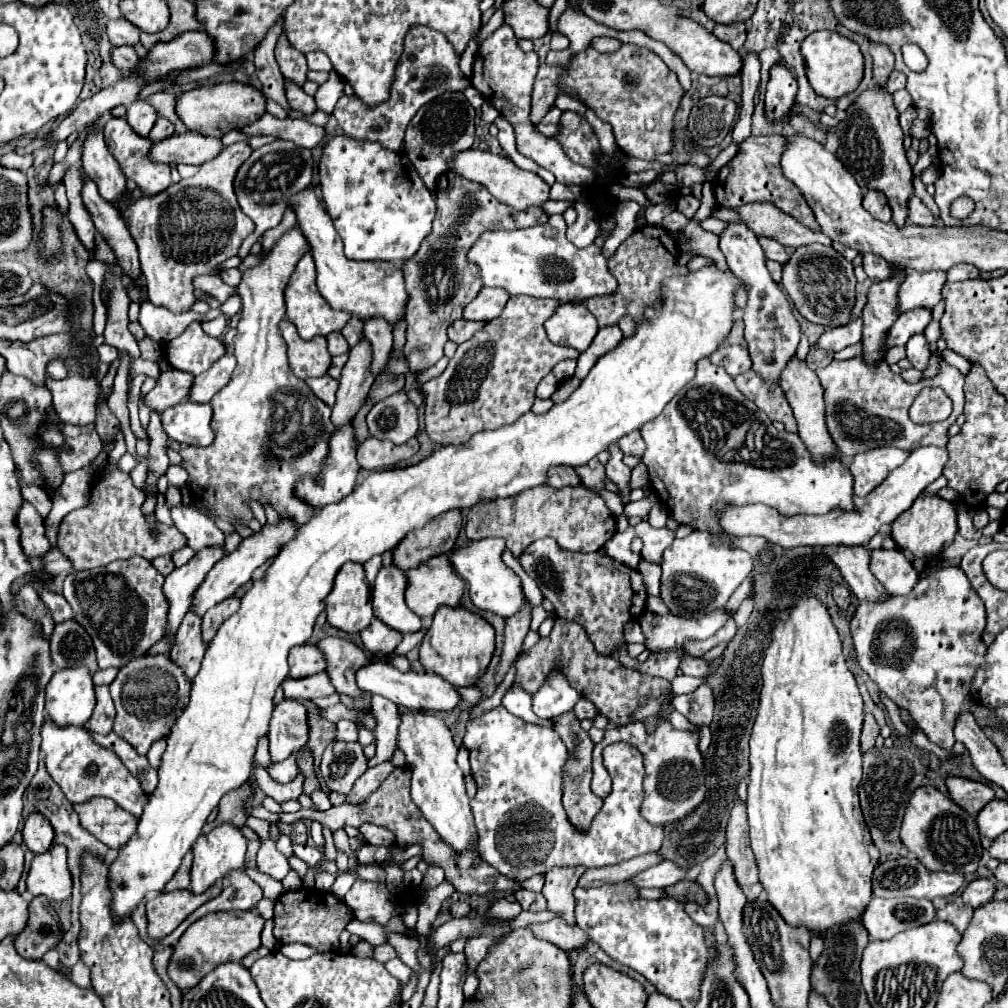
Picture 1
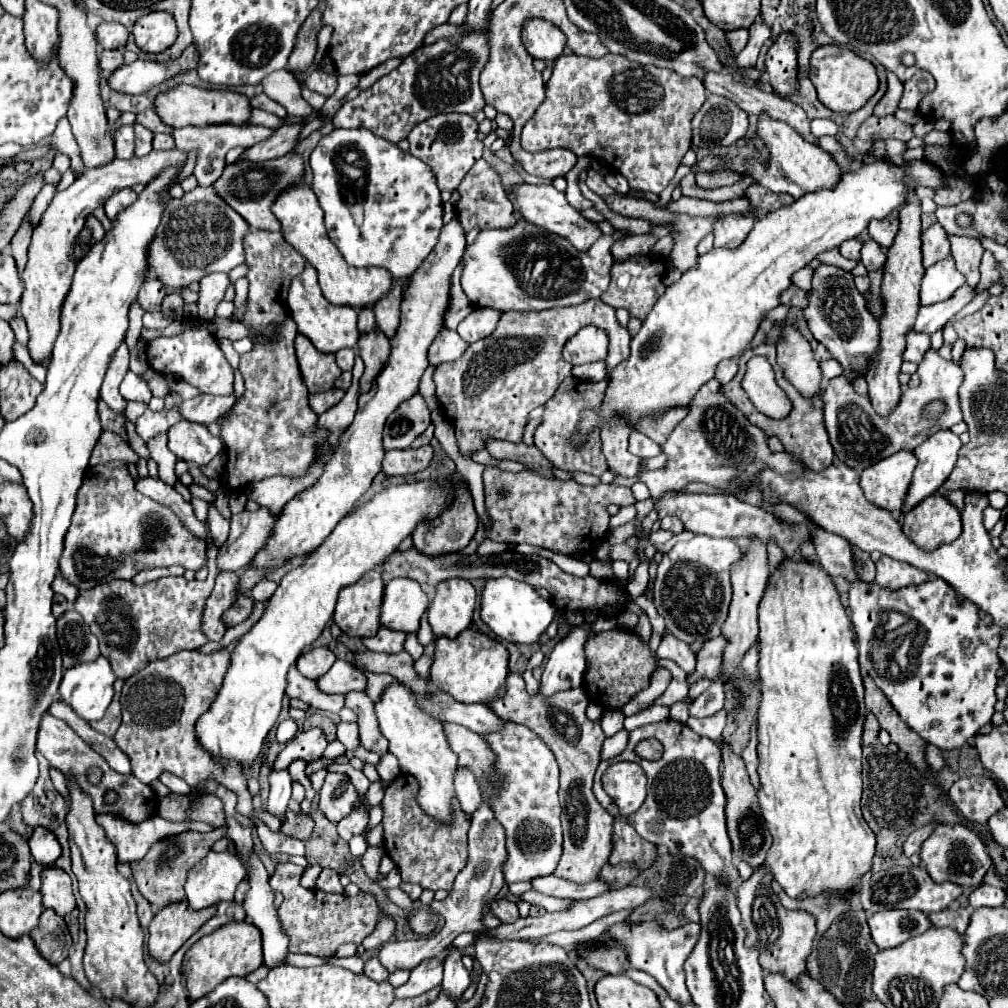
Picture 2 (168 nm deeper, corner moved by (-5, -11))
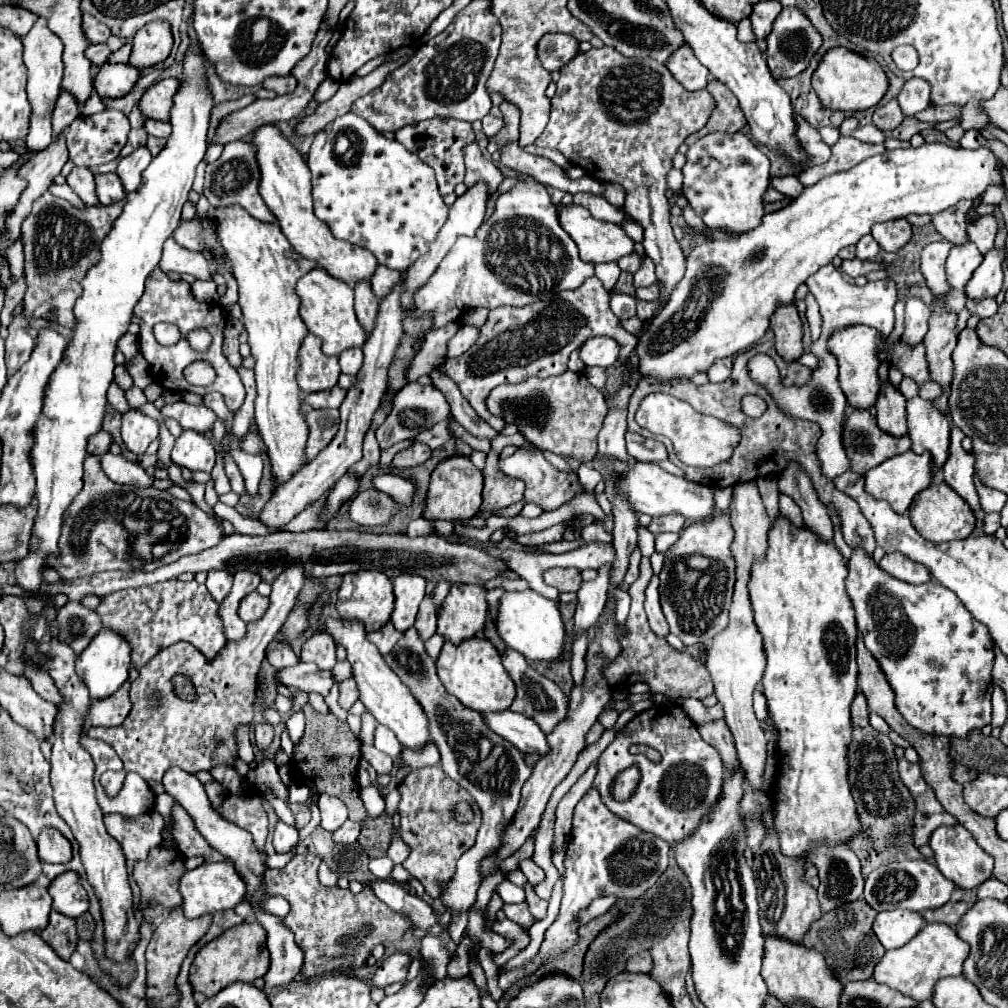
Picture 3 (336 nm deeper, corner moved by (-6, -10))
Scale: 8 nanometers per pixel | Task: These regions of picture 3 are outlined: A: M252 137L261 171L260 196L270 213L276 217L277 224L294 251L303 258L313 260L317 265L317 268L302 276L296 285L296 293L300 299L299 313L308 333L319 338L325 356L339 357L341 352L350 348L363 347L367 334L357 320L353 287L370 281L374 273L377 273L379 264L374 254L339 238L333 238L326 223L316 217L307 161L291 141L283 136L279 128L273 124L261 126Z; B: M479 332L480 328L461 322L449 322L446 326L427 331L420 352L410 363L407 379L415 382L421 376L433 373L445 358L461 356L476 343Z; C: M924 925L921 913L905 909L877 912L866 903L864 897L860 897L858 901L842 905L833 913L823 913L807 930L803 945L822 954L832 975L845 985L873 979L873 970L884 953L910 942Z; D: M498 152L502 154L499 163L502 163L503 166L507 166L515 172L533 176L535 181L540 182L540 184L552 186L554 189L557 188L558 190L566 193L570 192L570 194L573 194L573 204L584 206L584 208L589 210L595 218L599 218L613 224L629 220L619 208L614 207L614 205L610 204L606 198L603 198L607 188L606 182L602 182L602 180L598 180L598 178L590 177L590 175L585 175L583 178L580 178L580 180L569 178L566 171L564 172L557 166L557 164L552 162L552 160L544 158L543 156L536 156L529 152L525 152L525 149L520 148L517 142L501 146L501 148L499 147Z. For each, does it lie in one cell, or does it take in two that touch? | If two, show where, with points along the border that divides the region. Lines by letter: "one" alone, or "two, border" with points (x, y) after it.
A: two, border (317, 266), (320, 266), (338, 280), (353, 286)
B: two, border (460, 322), (455, 334), (448, 343), (447, 357)
C: two, border (877, 912), (872, 922), (872, 931), (886, 950)
D: two, border (573, 195), (576, 192), (587, 192), (602, 197)

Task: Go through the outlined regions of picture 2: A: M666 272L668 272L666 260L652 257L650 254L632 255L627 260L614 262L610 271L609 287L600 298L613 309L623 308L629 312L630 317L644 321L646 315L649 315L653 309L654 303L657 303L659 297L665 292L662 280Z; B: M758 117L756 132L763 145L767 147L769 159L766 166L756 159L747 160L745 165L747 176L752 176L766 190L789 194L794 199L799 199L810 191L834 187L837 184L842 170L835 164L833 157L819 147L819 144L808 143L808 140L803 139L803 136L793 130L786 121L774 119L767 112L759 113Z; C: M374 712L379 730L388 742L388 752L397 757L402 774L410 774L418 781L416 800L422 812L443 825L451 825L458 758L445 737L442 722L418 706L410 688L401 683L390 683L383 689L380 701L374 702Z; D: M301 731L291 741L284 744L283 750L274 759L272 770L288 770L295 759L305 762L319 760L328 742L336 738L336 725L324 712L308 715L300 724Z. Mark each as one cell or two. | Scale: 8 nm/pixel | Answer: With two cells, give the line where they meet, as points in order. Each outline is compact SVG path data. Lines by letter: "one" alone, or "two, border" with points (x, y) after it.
A: one
B: one
C: one
D: two, border (301, 730), (317, 727), (322, 731), (327, 742)

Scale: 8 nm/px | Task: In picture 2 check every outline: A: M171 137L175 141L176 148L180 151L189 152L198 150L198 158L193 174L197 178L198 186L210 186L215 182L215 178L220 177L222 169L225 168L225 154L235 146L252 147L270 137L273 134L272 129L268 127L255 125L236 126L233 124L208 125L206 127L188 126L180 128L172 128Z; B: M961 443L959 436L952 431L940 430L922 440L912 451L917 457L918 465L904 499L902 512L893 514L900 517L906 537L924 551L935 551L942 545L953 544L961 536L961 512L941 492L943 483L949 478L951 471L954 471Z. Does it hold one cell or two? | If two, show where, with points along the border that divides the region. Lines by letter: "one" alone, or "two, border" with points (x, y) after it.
A: one
B: two, border (940, 490), (938, 489), (927, 495), (900, 517)

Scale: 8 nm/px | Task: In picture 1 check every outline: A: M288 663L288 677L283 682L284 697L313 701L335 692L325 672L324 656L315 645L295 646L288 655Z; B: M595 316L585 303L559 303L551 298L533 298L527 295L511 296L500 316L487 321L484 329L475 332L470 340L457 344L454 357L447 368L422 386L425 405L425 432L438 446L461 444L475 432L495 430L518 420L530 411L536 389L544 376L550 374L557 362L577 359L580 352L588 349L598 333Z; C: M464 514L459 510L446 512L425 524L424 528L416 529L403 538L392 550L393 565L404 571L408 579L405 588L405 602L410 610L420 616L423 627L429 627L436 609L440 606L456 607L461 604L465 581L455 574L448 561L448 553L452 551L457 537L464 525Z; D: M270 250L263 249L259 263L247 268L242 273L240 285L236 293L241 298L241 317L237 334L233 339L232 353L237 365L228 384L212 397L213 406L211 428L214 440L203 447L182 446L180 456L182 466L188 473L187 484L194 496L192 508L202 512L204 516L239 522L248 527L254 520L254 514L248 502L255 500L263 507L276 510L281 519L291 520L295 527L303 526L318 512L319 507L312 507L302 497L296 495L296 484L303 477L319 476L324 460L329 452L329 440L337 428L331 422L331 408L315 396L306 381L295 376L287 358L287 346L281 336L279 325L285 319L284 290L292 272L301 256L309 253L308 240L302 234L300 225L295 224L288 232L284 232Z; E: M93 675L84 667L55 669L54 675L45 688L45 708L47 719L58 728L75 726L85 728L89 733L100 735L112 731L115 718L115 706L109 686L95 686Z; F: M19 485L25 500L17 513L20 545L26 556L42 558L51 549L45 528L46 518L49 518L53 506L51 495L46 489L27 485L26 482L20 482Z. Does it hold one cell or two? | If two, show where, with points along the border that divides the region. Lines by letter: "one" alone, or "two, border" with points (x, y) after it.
A: two, border (324, 671), (306, 677), (288, 677)
B: two, border (559, 303), (543, 323), (546, 335), (552, 342), (574, 347), (579, 352)
C: two, border (447, 555), (439, 553), (429, 557), (411, 567), (405, 573)
D: one
E: two, border (95, 686), (95, 703), (83, 727)
F: two, border (25, 501), (36, 510), (44, 521)

